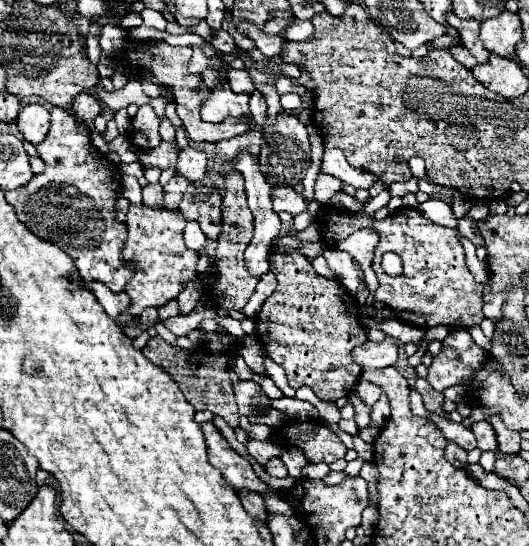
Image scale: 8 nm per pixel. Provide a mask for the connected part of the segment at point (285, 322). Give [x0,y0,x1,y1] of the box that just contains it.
[255,252,367,400]

